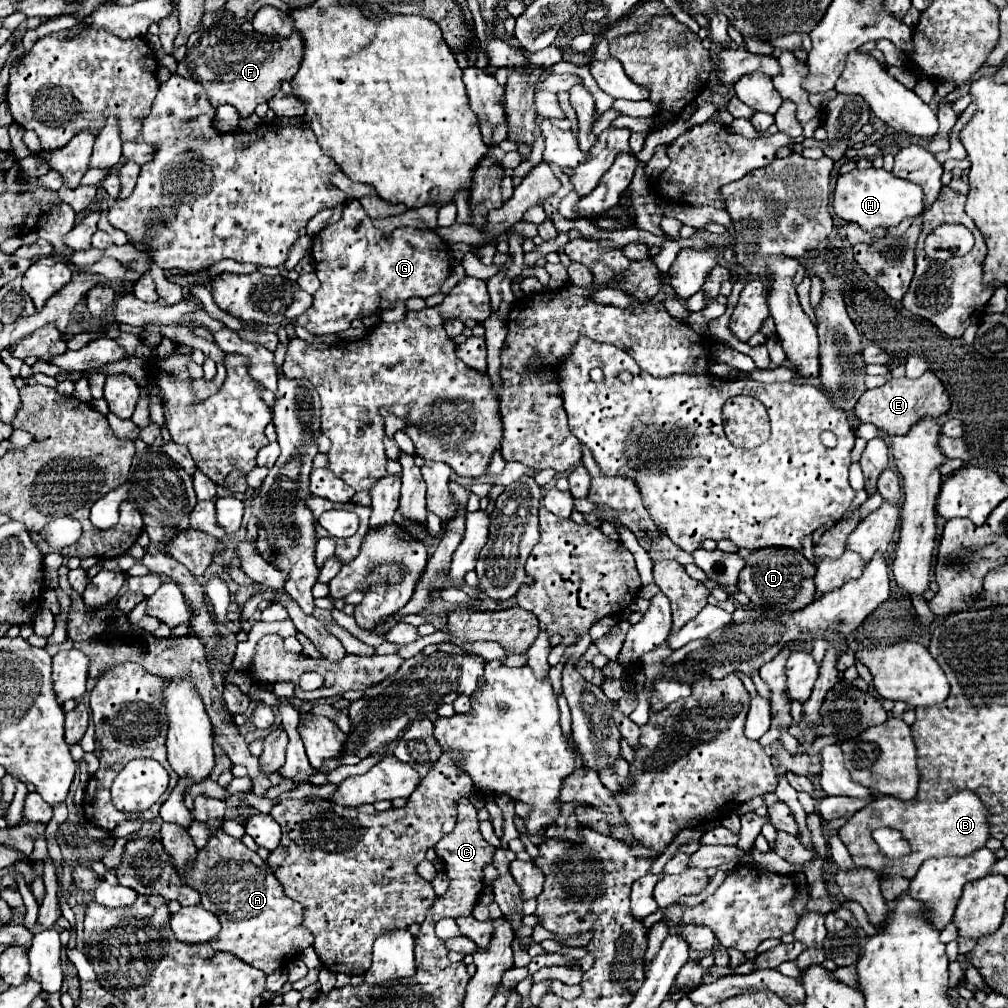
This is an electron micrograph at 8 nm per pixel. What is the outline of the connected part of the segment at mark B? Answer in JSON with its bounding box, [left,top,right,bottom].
[838,790,990,878]

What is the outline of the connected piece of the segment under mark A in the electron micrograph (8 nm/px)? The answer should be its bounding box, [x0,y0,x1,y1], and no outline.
[182,830,314,974]

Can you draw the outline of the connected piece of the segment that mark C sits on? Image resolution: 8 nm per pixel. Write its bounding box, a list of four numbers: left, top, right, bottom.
[432,798,496,912]

